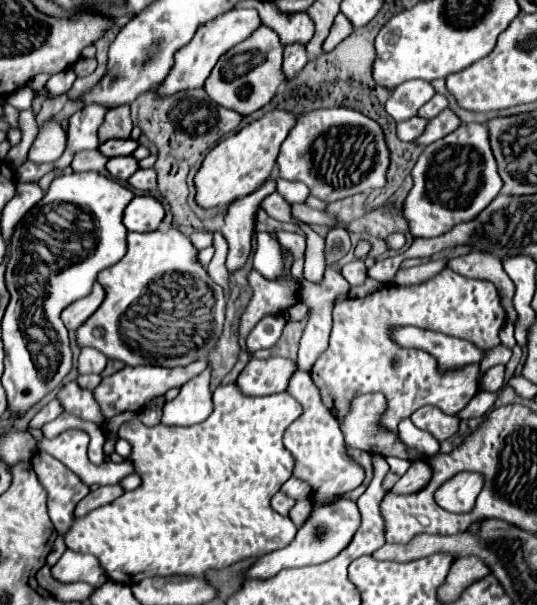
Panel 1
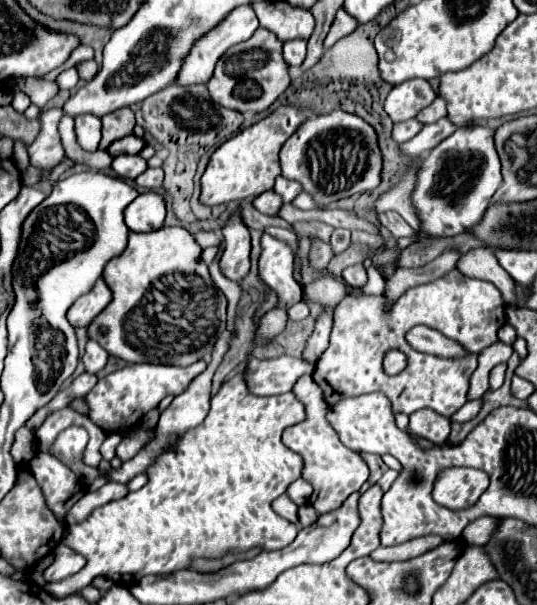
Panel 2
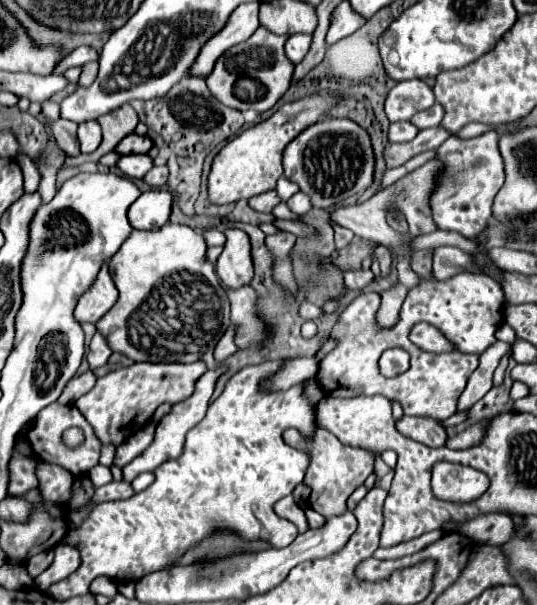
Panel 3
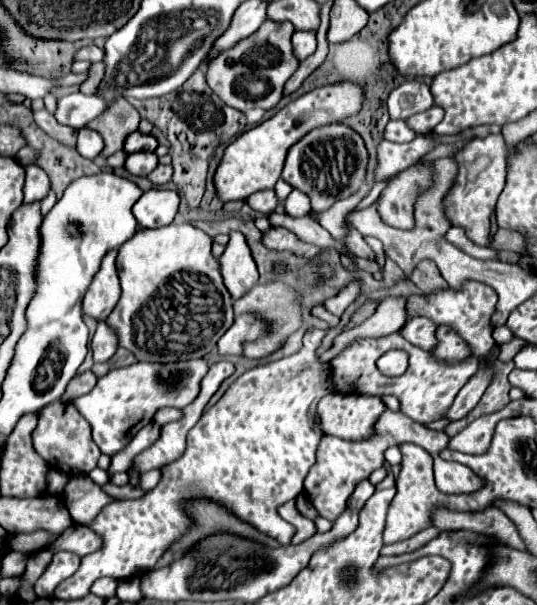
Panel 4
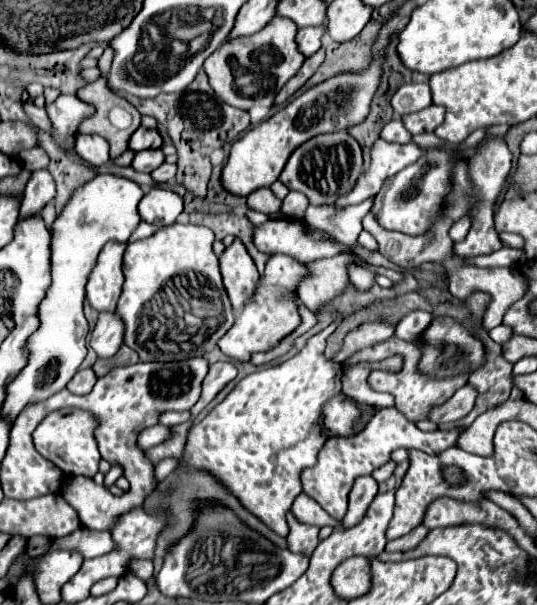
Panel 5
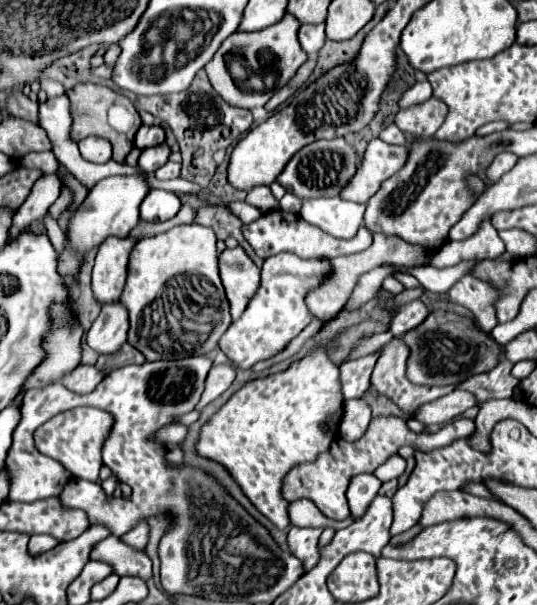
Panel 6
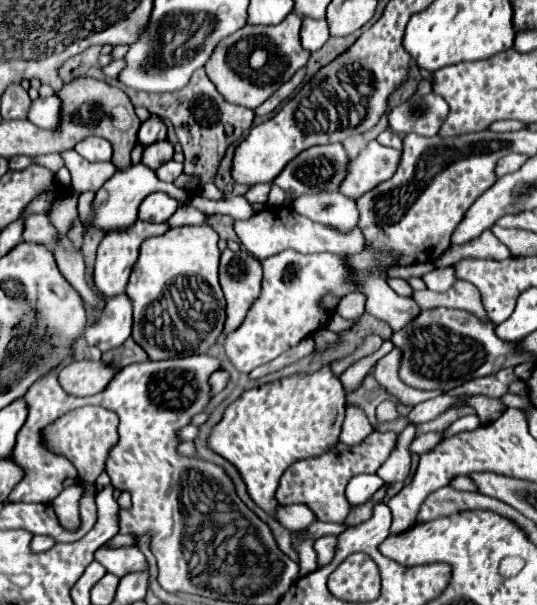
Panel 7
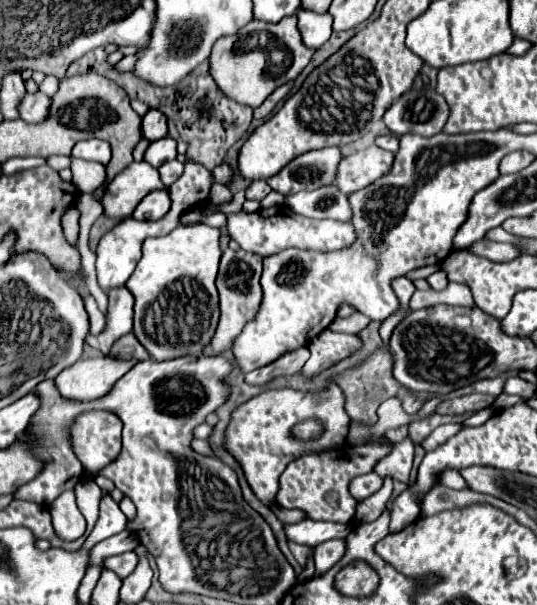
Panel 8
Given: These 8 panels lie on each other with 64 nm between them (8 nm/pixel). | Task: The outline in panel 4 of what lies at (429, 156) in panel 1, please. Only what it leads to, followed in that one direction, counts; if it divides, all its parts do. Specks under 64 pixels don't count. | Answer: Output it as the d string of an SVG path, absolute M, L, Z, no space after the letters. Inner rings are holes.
M490 134L486 138L476 138L466 146L466 150L456 154L456 160L460 166L458 184L454 184L450 196L446 198L446 216L450 218L452 226L462 224L462 228L466 228L466 236L476 246L492 246L490 216L506 184L506 172L508 172L506 142L502 134Z

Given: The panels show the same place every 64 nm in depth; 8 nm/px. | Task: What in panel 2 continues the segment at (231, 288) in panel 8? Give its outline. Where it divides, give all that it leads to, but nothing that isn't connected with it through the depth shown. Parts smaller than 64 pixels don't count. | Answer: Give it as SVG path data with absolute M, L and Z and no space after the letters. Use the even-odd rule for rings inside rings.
M234 214L222 228L222 236L224 250L218 262L220 272L232 282L242 282L250 272L250 232L238 214Z

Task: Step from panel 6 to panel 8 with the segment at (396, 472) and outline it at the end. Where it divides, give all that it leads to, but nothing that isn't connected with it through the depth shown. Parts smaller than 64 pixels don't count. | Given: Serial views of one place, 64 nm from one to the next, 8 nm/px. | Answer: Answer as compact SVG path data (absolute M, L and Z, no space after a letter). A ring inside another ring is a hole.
M410 438L394 444L392 452L384 456L382 460L376 462L374 472L380 476L392 476L401 482L408 484L410 478L410 468L412 468L412 458L414 458L414 444Z

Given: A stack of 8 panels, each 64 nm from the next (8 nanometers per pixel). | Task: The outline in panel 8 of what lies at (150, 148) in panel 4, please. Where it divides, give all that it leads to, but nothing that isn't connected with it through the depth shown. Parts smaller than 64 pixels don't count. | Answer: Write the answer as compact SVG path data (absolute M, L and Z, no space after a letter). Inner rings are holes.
M150 108L146 112L146 116L142 118L142 136L150 142L154 140L160 140L168 134L168 128L166 128L166 116L156 110L156 108Z

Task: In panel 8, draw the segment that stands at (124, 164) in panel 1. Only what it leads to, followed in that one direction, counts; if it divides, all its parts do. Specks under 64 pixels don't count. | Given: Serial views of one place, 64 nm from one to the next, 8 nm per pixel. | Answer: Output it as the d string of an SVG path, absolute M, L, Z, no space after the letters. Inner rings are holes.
M170 136L152 142L152 144L148 146L148 150L146 150L146 156L144 156L144 160L146 160L148 164L152 164L154 168L158 168L158 166L162 166L164 162L174 160L174 158L176 158L176 140L172 140Z

